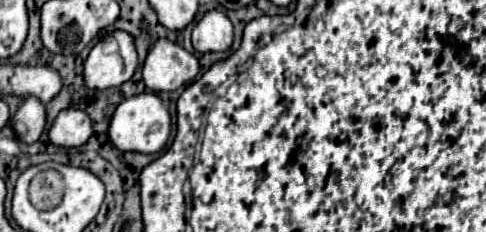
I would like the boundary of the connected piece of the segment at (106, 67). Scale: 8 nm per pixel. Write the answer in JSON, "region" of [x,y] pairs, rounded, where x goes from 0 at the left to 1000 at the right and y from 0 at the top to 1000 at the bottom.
{"region":[[[237,129],[204,172],[183,224],[171,336],[183,379],[216,388],[261,353],[282,293],[282,224],[265,138]]]}

